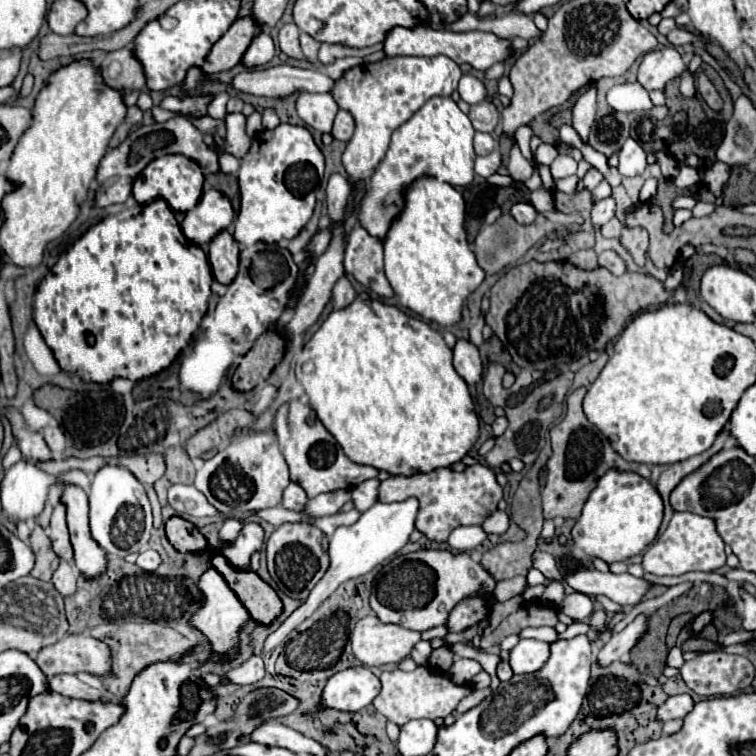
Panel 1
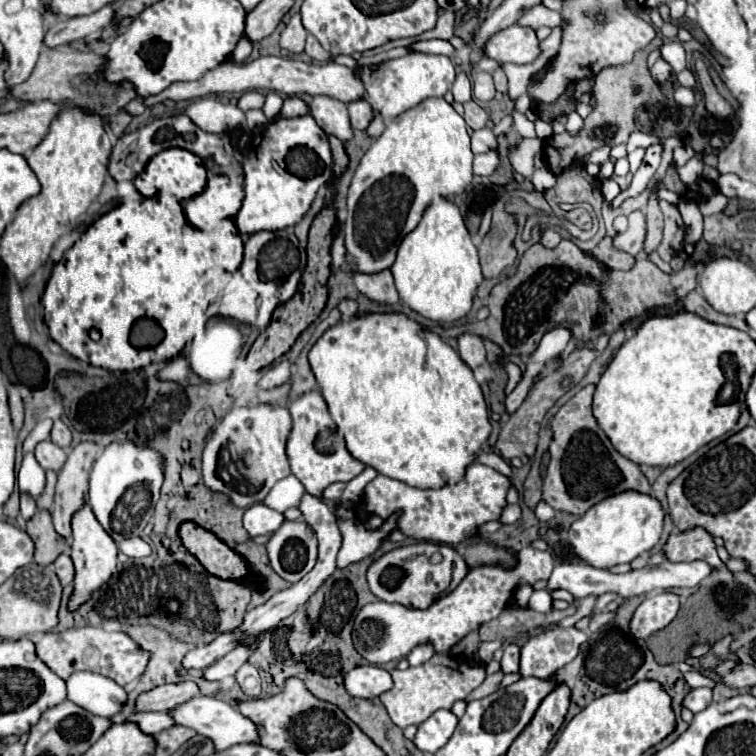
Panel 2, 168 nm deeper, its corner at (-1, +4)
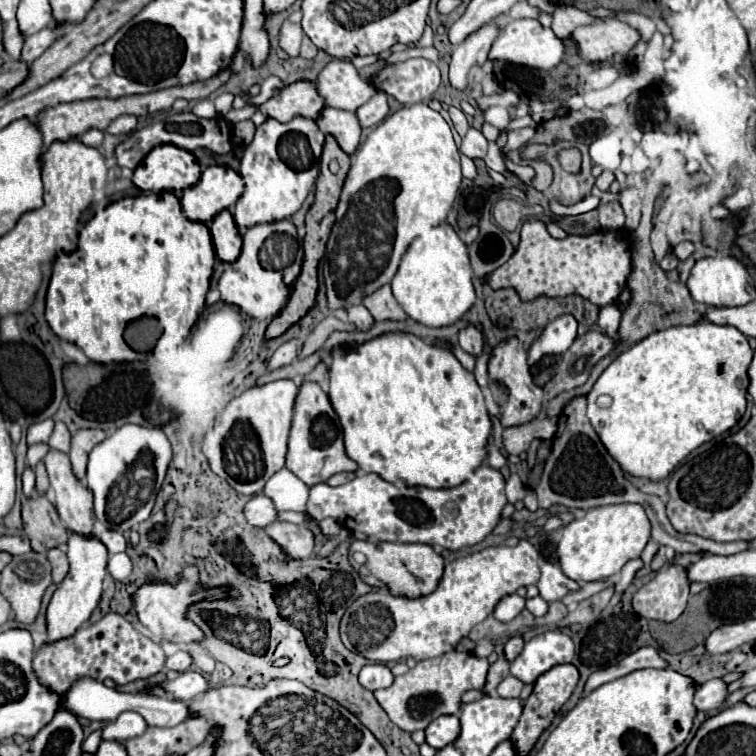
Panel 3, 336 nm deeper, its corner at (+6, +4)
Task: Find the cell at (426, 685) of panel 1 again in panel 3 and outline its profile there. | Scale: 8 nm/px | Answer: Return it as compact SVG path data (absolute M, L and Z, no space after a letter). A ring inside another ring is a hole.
M444 653L434 659L418 661L414 669L410 669L406 675L396 677L390 687L378 689L374 697L378 699L390 721L402 731L410 733L416 729L426 729L428 723L440 715L458 715L462 693L468 689L482 689L488 667L490 665L486 659L474 655Z

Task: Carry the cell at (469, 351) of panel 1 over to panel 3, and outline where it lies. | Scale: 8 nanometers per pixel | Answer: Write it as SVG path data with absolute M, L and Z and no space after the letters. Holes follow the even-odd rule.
M470 325L470 327L466 327L466 329L462 329L462 331L458 333L458 345L460 345L466 353L478 357L480 351L482 351L482 345L484 345L482 333L480 333L476 327Z

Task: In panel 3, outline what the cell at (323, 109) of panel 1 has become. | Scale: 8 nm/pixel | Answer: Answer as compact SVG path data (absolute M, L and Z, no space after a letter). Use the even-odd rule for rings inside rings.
M324 107L316 117L316 125L324 135L332 135L348 155L356 151L360 143L360 125L354 113Z

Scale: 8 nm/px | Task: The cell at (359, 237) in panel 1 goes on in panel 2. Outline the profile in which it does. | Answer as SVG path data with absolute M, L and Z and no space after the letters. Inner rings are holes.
M383 271L383 273L377 273L377 275L355 273L353 283L367 299L377 301L381 305L395 305L399 301L391 271Z

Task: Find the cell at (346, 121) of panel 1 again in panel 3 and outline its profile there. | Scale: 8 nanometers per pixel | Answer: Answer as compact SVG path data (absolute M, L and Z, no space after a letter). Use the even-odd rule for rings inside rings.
M376 93L368 103L356 109L356 119L362 127L374 127L388 115L388 101L384 93Z

